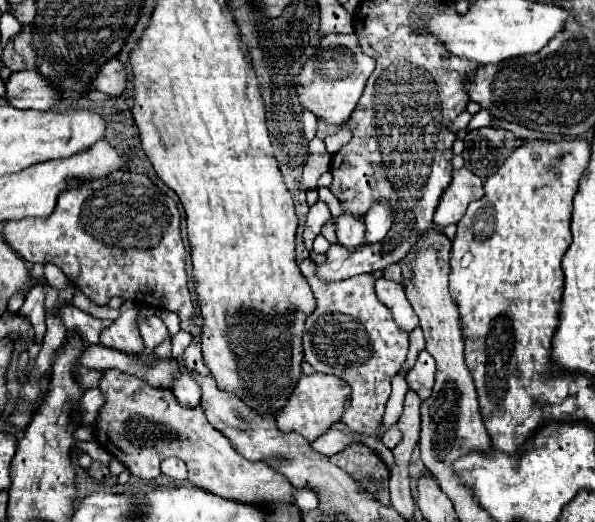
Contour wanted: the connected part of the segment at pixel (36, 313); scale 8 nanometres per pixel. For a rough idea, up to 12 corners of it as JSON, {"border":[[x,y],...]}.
{"border":[[34,287],[18,311],[34,327],[34,343],[46,331],[44,291]]}

